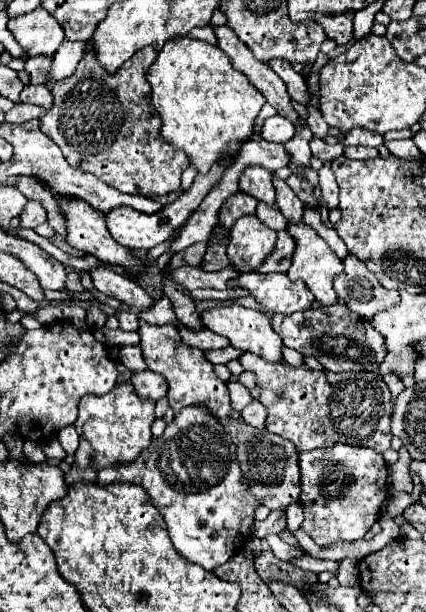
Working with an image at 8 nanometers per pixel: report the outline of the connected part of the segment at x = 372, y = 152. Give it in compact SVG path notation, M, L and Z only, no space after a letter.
M384 144L376 146L376 148L368 148L368 146L346 146L344 155L353 160L367 160L370 158L378 158L378 156L390 156L388 148Z

